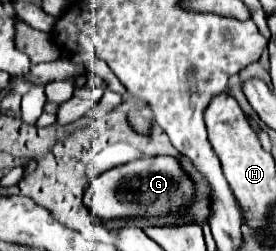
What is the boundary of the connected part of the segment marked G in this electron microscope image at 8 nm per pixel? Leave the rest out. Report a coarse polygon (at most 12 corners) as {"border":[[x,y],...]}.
{"border":[[173,156],[99,174],[85,204],[103,222],[187,214],[197,188]]}

